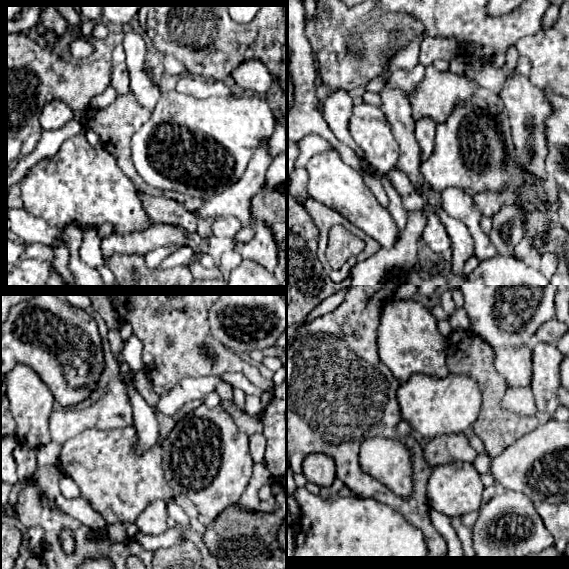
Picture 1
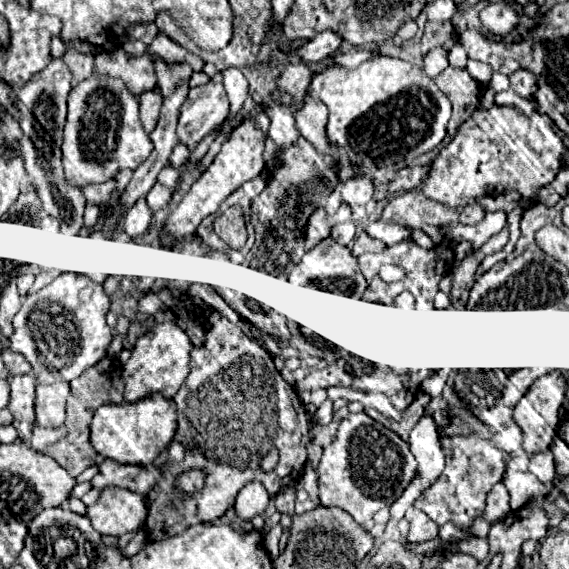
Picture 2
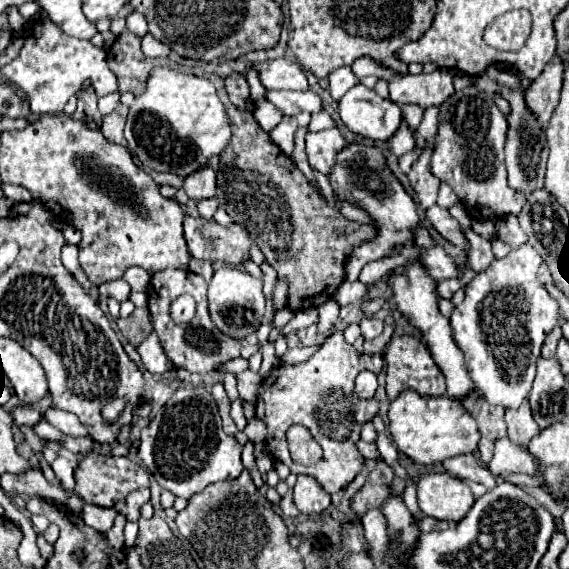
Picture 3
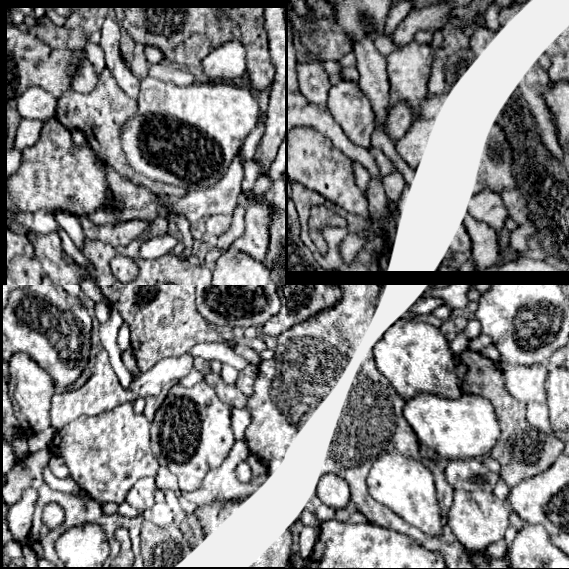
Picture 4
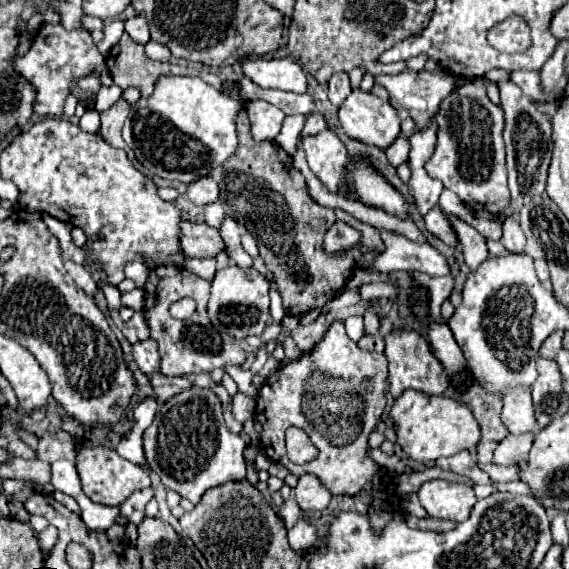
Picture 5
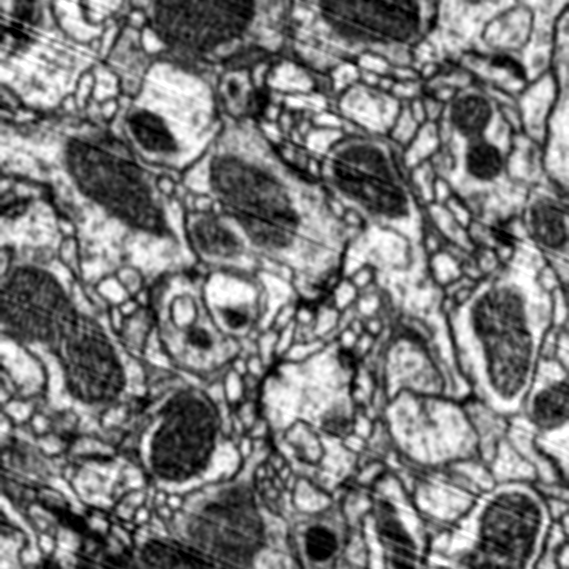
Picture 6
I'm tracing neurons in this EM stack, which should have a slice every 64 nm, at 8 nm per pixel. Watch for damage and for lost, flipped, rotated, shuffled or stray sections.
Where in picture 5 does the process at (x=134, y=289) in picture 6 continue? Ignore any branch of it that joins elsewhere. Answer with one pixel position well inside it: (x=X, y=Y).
(x=138, y=272)

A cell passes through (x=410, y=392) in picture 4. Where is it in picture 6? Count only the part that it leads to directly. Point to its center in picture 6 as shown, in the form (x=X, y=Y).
(x=407, y=366)

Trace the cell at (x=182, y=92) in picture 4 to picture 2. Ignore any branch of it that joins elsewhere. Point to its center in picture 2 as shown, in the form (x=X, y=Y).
(x=386, y=110)

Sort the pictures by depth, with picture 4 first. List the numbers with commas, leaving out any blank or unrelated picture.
4, 1, 2, 5, 3, 6

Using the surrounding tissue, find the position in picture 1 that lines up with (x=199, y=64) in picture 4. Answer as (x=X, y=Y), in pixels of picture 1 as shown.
(x=223, y=78)

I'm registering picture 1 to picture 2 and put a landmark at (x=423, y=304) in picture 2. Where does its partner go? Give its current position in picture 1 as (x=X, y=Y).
(x=149, y=342)

